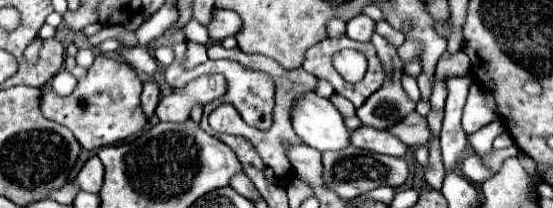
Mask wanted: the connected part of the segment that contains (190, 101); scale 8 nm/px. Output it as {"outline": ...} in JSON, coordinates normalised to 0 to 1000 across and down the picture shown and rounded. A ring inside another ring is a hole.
{"outline":[[[363,361],[342,389],[335,418],[313,428],[306,457],[298,457],[288,486],[280,553],[291,582],[331,591],[342,572],[342,543],[353,505],[374,505],[396,476],[410,438],[407,399],[410,389],[403,361]]]}

